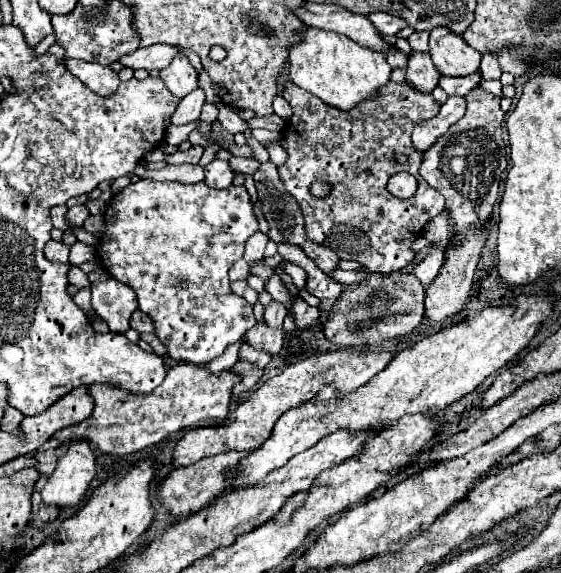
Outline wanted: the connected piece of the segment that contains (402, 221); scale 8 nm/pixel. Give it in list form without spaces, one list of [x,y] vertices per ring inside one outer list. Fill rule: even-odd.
[[[290,82],[286,84],[284,98],[292,106],[294,114],[284,128],[286,140],[282,146],[288,152],[288,160],[284,166],[278,168],[278,174],[286,190],[296,198],[302,210],[304,230],[308,240],[332,248],[342,260],[356,260],[366,270],[376,274],[390,274],[408,266],[414,260],[414,252],[410,250],[412,240],[422,236],[424,224],[444,210],[442,196],[434,192],[434,188],[430,188],[418,172],[422,164],[422,152],[418,152],[410,140],[414,126],[420,124],[422,120],[436,116],[440,106],[432,100],[432,96],[422,96],[420,92],[414,92],[414,88],[410,88],[410,84],[406,82],[386,84],[386,88],[382,88],[382,98],[374,100],[374,104],[358,104],[354,112],[338,112],[338,108],[326,108],[322,100],[314,100],[310,92],[302,92],[302,88]],[[398,154],[406,154],[408,162],[406,164],[396,162]],[[402,170],[418,178],[418,192],[406,200],[400,200],[386,190],[388,178]],[[314,180],[322,180],[330,184],[330,194],[324,198],[316,198],[310,192],[310,184]]]

